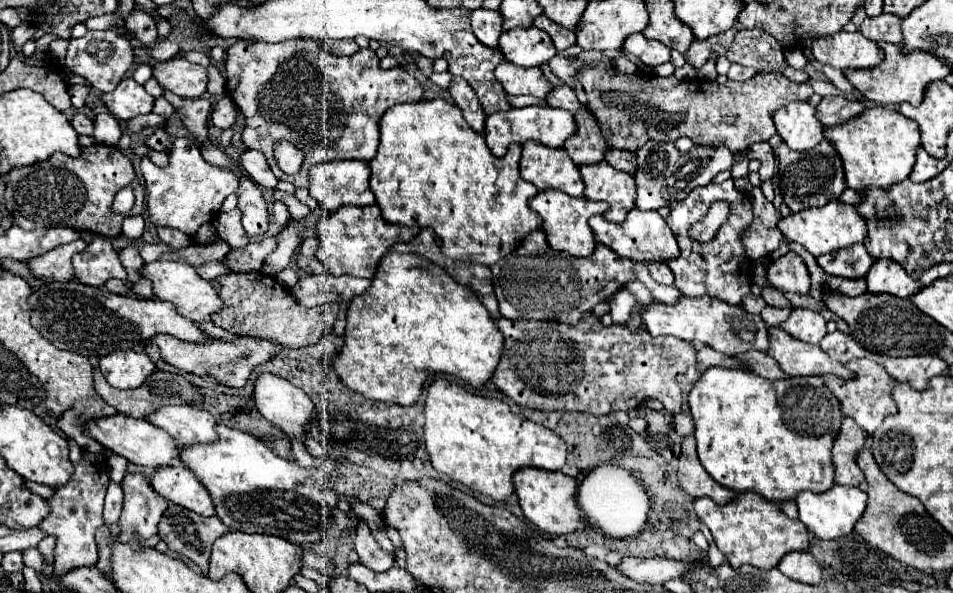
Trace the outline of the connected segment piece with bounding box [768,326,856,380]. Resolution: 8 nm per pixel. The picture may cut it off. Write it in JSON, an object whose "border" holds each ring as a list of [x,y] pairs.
{"border":[[[780,326],[770,328],[770,350],[768,354],[776,358],[786,376],[824,376],[836,374],[844,380],[856,378],[842,362],[832,360],[818,344],[808,344],[786,334]]]}

